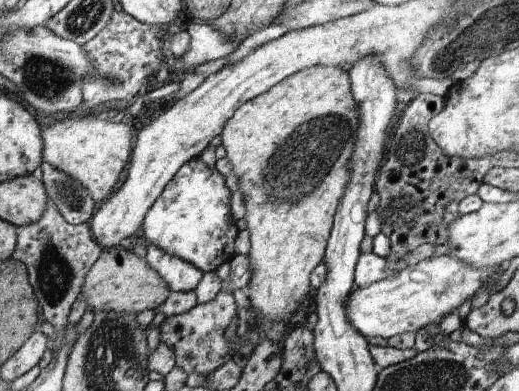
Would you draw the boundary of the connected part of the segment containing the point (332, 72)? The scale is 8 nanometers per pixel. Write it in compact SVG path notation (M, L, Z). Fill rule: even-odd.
M317 65L303 69L294 73L285 80L280 81L269 91L255 97L254 100L246 101L233 117L230 117L229 123L223 128L221 141L226 149L226 157L233 165L233 173L239 179L239 187L243 193L246 214L242 220L242 226L251 233L251 248L248 253L251 259L251 281L248 283L248 298L256 315L259 315L259 324L273 325L273 323L283 323L287 321L289 315L295 313L297 305L305 299L309 293L309 275L317 265L325 260L327 245L330 241L330 233L334 228L334 219L338 213L339 204L342 203L343 193L347 191L347 185L351 181L351 156L354 155L355 142L358 137L359 129L359 107L354 99L351 90L350 74L343 71L339 65L337 67Z

